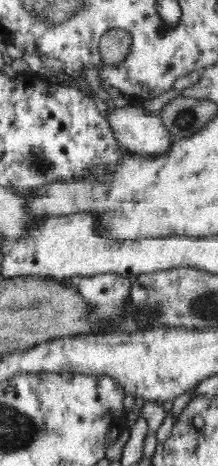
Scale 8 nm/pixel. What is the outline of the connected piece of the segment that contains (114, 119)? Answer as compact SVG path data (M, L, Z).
M139 103L108 109L104 119L108 121L108 124L111 124L116 140L119 140L119 143L130 153L155 156L166 154L171 148L171 133L164 126L159 114L149 112Z

